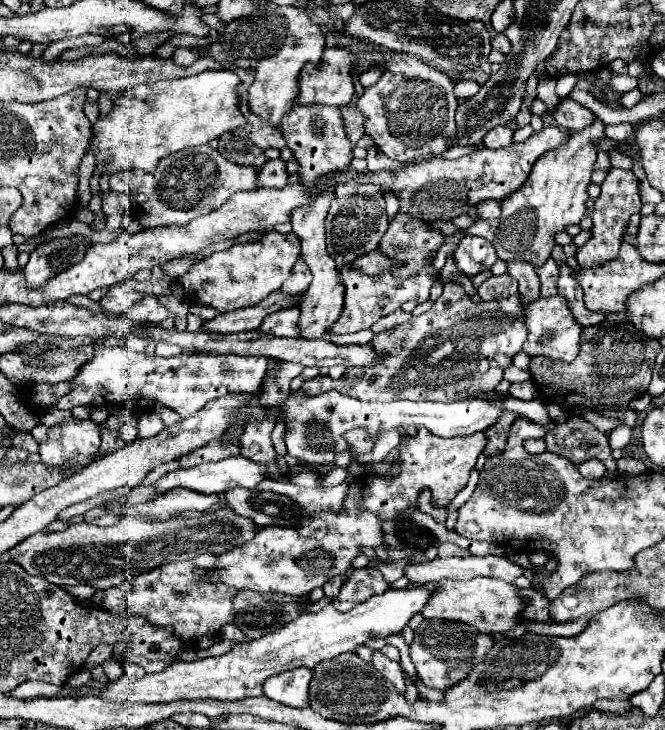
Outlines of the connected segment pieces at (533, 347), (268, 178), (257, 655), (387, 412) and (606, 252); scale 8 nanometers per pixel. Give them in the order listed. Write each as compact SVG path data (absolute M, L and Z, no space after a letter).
M553 295L553 297L539 297L533 303L527 305L525 311L527 317L527 329L529 329L529 337L523 345L523 351L531 357L549 357L549 359L559 359L559 361L573 361L577 351L579 351L579 337L583 333L583 325L577 323L577 319L573 319L573 313L569 311L569 303L565 301L565 297L561 295Z
M283 159L267 161L259 169L259 187L285 187L287 181L289 173L287 173L287 163Z
M433 583L425 585L407 585L405 589L389 589L381 595L375 595L373 599L367 599L365 603L359 603L347 613L339 613L335 607L325 605L319 613L307 615L301 613L295 621L287 623L281 631L263 635L259 639L249 639L239 631L237 625L225 625L223 635L227 635L235 641L239 641L229 653L221 657L205 657L191 663L185 661L173 661L165 671L145 675L141 679L135 679L131 675L123 675L121 679L113 681L99 693L99 697L107 701L117 703L167 703L177 699L201 699L201 697L213 697L213 699L245 699L245 697L257 697L261 685L271 675L277 675L281 671L287 671L291 667L309 667L313 669L321 661L329 661L341 653L355 651L355 647L367 643L369 639L387 639L389 635L401 633L403 627L409 623L409 619L425 607L429 601L429 595L433 595L437 587Z
M301 389L291 391L283 411L287 409L287 437L285 445L291 457L305 465L331 463L337 453L349 449L343 433L349 429L365 429L375 439L379 429L405 429L405 427L427 427L439 437L473 435L477 431L489 429L507 411L503 405L489 399L465 399L451 403L431 403L431 401L393 401L393 403L367 403L341 395L337 391L327 391L317 397L305 395Z
M611 169L609 181L605 179L605 187L601 183L601 195L595 201L595 211L593 211L593 229L591 229L591 239L577 249L577 263L587 269L587 267L601 267L601 263L609 263L617 259L619 247L623 243L623 233L627 229L627 223L633 213L641 211L641 199L639 199L639 189L637 189L637 177L631 171L621 171L621 169Z

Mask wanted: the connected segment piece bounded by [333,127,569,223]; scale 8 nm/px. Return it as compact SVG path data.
M545 127L539 133L533 133L525 143L517 145L511 143L503 149L479 149L471 155L465 155L461 159L441 159L433 157L429 161L411 163L405 167L399 167L395 171L377 171L377 173L357 173L357 171L345 171L345 175L333 175L333 183L345 183L345 181L357 181L357 183L377 183L381 187L381 193L395 193L399 199L399 211L405 211L409 215L417 215L417 219L433 223L441 219L455 219L459 215L469 215L477 203L485 199L501 201L505 195L511 195L525 183L529 177L529 171L533 167L533 161L537 161L545 151L559 147L565 143L569 133L563 127Z

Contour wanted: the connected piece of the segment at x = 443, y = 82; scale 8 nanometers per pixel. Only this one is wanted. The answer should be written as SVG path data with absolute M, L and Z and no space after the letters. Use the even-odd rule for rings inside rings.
M365 43L383 55L377 64L383 69L383 77L373 87L367 87L357 101L357 109L365 117L365 133L371 135L375 145L389 159L399 163L409 163L423 155L441 155L451 149L455 145L453 139L457 139L457 97L451 79L411 55L398 55L373 43Z

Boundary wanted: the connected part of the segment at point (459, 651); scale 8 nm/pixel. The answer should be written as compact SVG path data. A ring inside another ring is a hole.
M423 619L423 623L415 629L415 639L411 643L411 659L425 687L447 691L449 687L465 681L469 671L473 671L477 663L483 663L485 655L493 649L493 643L495 641L491 635L479 633L471 625L441 619Z

